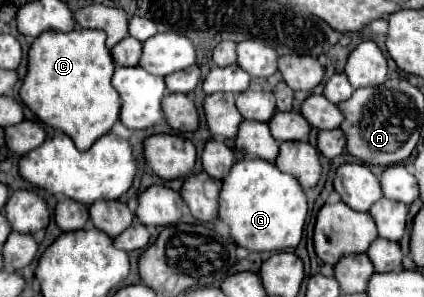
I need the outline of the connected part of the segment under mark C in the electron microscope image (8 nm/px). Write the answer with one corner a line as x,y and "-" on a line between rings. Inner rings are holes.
75,28
71,32
57,32
57,30
43,32
31,44
29,70
19,92
27,108
33,110
35,116
45,126
63,130
79,150
89,150
97,138
101,138
113,128
113,124
119,120
121,114
121,98
111,86
115,60
105,46
105,38
107,36
103,34
103,30
83,30
83,28

